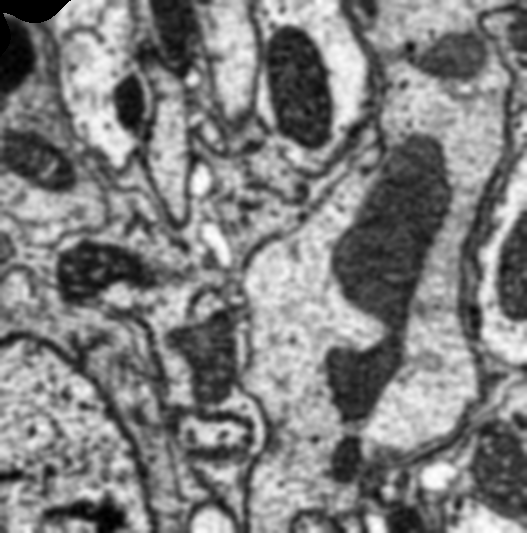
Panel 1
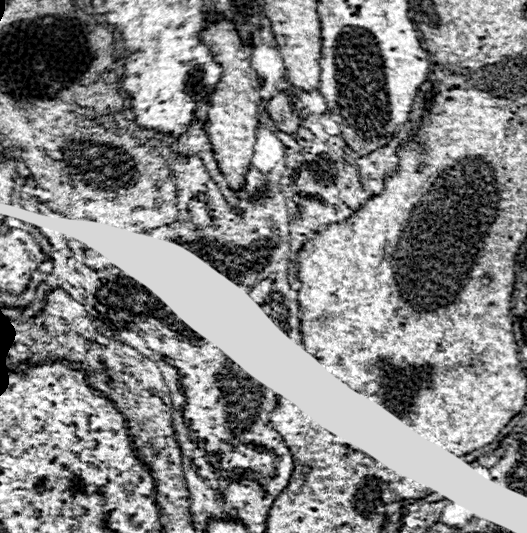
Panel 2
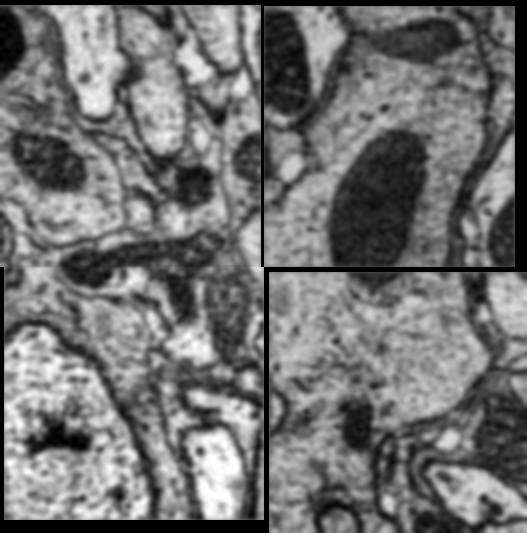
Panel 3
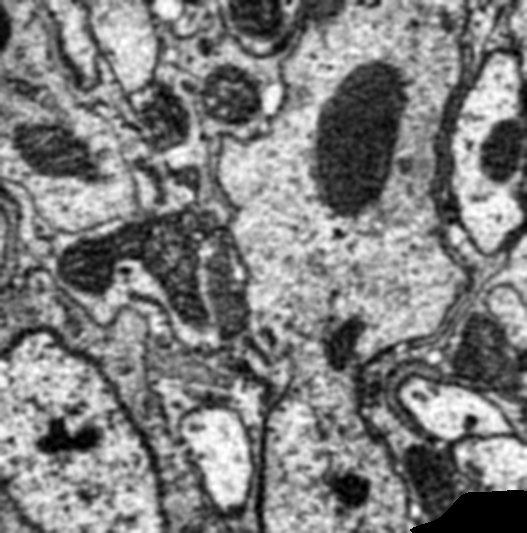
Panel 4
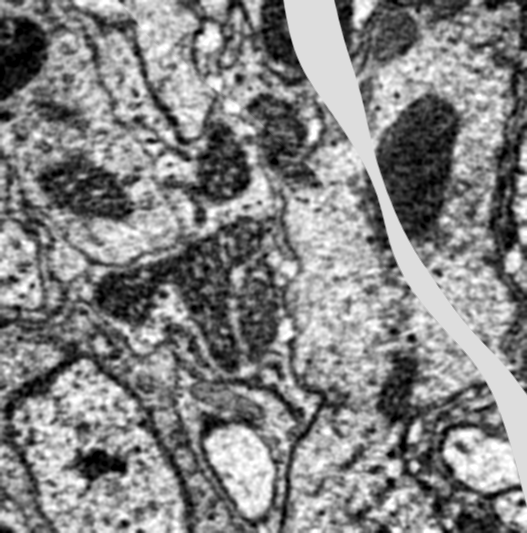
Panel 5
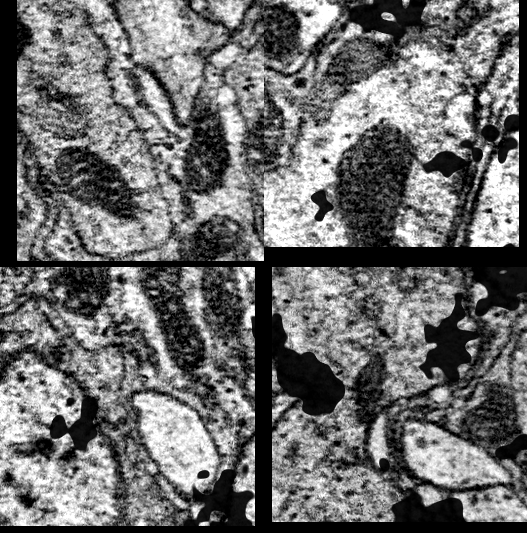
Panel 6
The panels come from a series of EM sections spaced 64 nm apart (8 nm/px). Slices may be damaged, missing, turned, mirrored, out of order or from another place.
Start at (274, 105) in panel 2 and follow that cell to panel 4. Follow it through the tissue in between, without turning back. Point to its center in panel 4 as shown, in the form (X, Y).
(189, 23)

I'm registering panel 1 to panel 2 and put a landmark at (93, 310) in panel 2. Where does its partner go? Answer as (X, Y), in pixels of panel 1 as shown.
(59, 292)

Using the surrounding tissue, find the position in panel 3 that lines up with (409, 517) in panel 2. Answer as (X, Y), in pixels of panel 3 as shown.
(400, 453)

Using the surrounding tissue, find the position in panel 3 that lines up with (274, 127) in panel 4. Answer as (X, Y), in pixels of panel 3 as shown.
(290, 195)

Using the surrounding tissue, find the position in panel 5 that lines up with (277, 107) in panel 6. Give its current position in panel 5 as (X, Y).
(291, 102)

